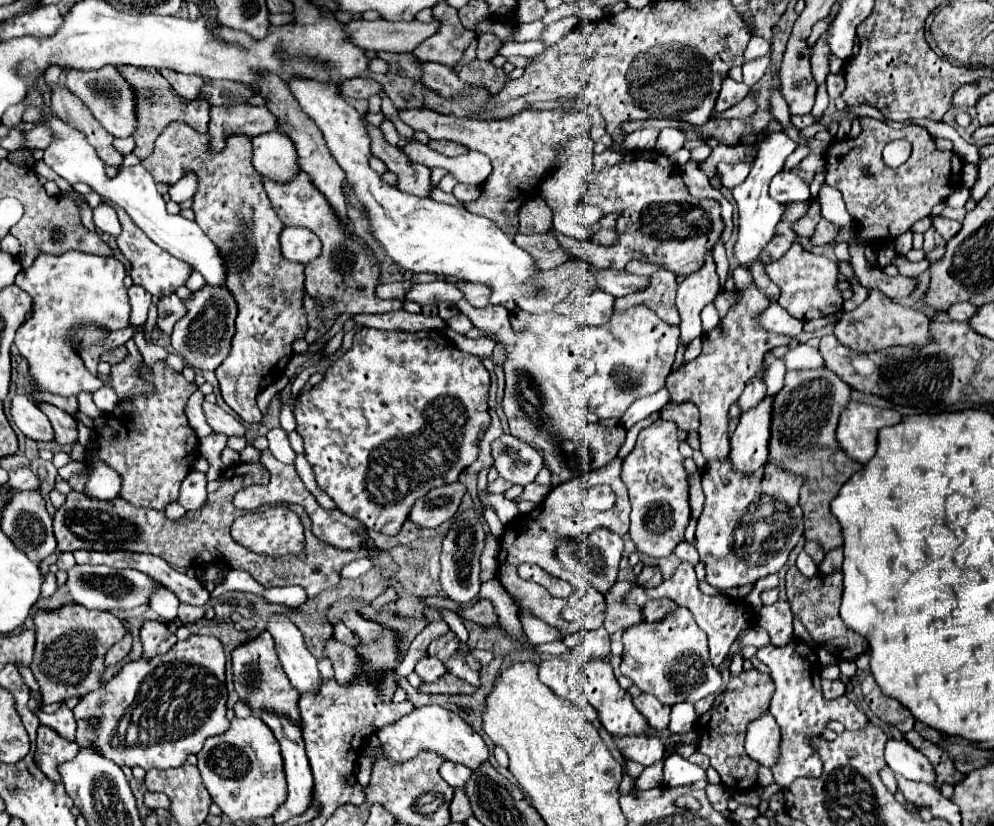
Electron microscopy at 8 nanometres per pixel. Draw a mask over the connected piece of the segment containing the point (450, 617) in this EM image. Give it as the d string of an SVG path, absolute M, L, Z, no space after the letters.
M442 609L442 617L444 617L444 621L448 623L448 627L460 637L460 641L462 641L462 649L468 649L468 645L466 645L466 639L468 639L468 631L466 631L466 627L464 627L464 623L462 623L462 619L454 613L454 611L446 611L446 609Z

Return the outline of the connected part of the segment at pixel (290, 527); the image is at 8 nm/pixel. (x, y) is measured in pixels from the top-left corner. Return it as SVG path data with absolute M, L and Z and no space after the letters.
M274 505L264 511L246 513L238 517L232 523L232 539L258 555L266 555L266 557L282 557L282 555L292 555L292 553L296 555L304 549L304 527L294 511L282 505Z

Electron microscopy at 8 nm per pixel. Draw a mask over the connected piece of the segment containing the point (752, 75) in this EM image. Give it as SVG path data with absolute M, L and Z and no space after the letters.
M764 55L756 61L750 61L746 63L742 69L744 69L744 83L746 85L754 85L758 83L758 79L768 71L768 65L770 65L770 55Z

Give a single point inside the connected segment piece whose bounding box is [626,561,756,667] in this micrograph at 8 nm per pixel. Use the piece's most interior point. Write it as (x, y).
(723, 619)

